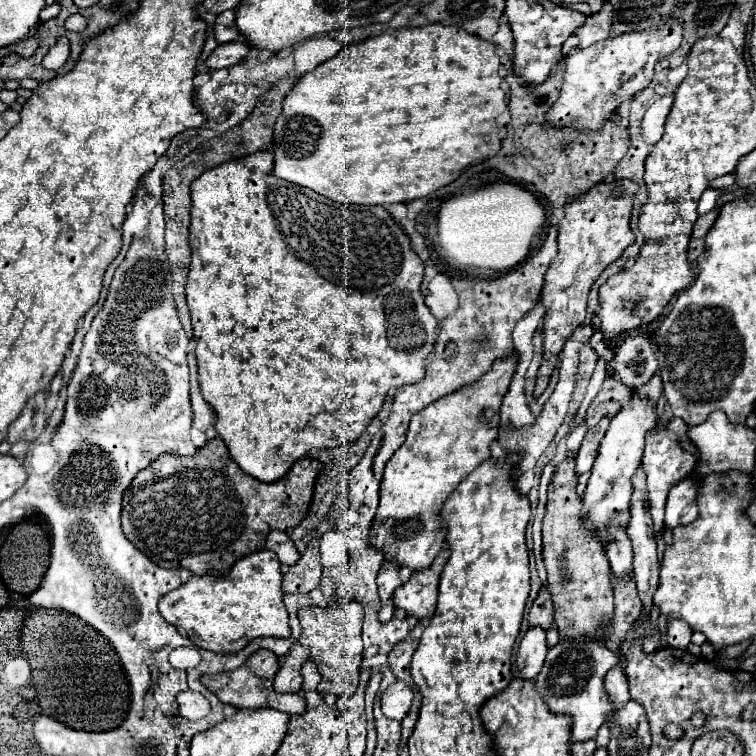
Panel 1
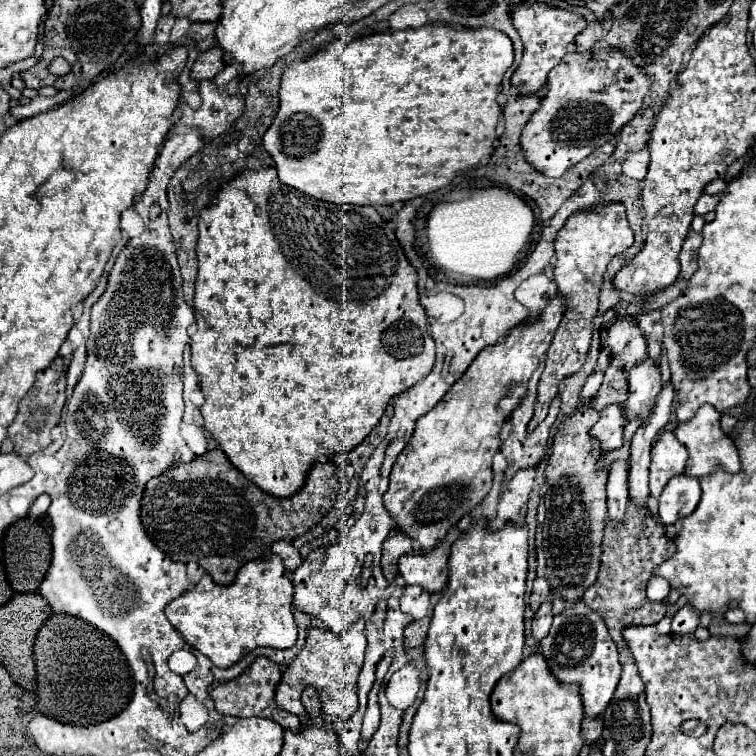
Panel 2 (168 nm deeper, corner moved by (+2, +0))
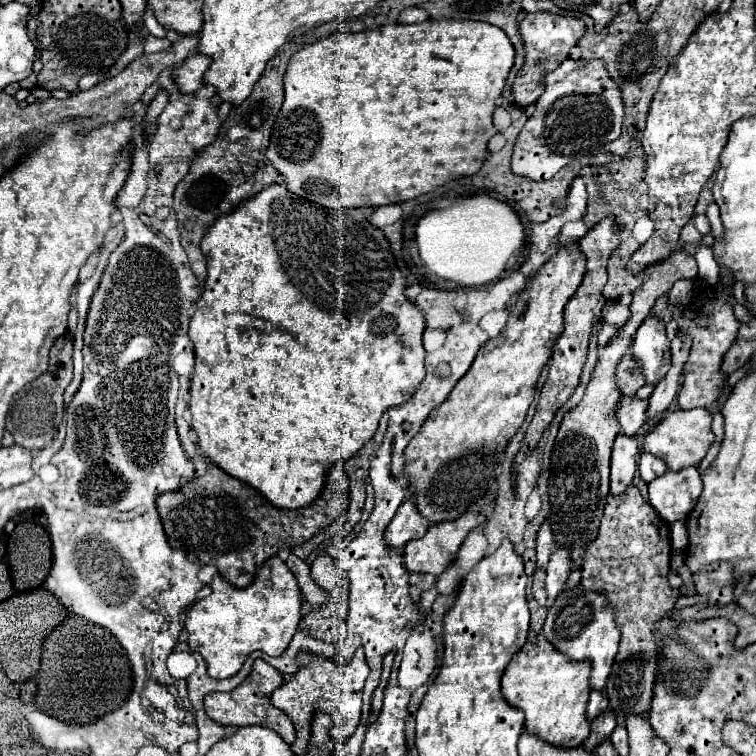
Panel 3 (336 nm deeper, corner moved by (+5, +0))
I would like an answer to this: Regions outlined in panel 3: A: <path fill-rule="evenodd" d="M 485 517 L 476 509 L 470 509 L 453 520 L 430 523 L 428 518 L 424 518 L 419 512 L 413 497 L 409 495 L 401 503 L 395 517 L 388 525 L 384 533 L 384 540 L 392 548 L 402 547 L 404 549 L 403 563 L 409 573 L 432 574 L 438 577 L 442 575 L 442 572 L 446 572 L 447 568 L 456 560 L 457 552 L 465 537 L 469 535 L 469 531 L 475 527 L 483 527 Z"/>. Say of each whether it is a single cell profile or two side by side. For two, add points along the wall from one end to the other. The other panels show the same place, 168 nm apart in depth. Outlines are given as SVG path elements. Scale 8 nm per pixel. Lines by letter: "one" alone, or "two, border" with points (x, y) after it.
A: two, border (430, 523), (422, 536), (411, 539), (402, 547)

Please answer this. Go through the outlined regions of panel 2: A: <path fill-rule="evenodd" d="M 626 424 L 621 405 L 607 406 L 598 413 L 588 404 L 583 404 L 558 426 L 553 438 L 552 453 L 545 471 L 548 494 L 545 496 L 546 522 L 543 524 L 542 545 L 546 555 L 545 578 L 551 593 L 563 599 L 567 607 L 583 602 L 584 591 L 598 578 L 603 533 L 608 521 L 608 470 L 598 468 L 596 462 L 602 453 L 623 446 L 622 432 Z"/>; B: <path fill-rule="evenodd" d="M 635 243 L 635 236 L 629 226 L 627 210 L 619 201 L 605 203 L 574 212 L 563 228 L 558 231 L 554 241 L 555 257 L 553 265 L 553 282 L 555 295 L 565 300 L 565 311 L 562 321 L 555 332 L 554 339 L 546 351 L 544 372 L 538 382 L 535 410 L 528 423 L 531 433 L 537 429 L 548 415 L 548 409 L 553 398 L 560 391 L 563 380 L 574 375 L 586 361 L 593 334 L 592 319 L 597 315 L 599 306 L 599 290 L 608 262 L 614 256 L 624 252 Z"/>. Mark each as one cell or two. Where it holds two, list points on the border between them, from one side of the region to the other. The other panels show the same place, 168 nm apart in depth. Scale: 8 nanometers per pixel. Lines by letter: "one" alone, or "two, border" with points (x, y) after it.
A: two, border (599, 413), (598, 418), (589, 427), (588, 435), (601, 453)
B: one

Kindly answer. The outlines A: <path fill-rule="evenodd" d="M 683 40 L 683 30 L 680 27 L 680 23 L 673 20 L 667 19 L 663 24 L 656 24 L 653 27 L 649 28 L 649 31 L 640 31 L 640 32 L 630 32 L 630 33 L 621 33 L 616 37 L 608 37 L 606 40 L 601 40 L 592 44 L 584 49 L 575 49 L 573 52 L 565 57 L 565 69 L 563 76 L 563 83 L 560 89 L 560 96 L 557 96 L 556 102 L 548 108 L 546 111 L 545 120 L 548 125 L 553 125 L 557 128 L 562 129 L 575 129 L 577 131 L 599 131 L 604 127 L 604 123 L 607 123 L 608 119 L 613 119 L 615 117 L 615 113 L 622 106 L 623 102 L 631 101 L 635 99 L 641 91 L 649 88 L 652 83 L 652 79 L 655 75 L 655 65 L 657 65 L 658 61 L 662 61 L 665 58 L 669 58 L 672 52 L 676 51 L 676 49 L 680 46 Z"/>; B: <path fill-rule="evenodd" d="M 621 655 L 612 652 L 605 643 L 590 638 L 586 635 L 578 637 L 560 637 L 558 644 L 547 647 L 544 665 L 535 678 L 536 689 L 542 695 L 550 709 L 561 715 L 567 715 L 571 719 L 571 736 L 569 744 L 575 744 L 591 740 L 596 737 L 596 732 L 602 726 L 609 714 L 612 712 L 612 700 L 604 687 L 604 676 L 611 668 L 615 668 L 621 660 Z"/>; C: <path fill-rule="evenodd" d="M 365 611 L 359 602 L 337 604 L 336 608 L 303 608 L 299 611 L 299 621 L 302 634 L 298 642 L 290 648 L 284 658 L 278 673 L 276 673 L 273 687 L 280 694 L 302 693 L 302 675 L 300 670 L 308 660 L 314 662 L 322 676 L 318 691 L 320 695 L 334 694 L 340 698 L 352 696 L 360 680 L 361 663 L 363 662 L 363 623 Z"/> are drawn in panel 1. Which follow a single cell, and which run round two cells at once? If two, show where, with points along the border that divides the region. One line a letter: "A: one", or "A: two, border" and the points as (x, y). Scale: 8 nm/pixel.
A: one
B: one
C: one

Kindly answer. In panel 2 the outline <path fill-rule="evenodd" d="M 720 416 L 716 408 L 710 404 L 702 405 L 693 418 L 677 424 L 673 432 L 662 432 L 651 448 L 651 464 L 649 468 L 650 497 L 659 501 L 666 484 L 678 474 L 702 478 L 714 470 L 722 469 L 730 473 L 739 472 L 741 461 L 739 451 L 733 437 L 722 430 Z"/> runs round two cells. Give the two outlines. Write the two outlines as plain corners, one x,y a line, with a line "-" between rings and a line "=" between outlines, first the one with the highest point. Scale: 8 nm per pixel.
710,404
702,405
693,418
686,422
677,424
673,430
676,439
688,450
689,458
685,466
687,476
702,478
711,474
714,470
722,469
730,473
739,472
741,461
739,451
733,437
722,430
720,416
716,408
=
662,432
651,448
649,468
650,497
659,501
666,484
678,474
685,473
689,453
673,432

